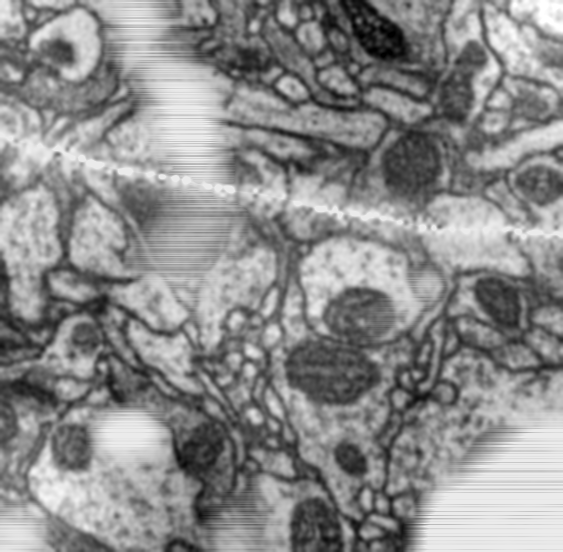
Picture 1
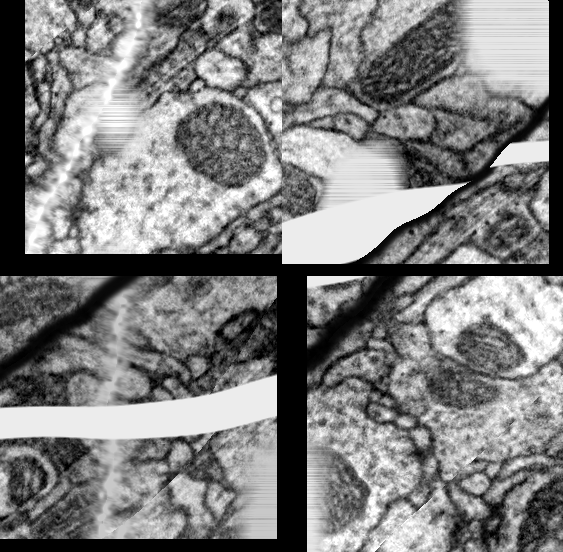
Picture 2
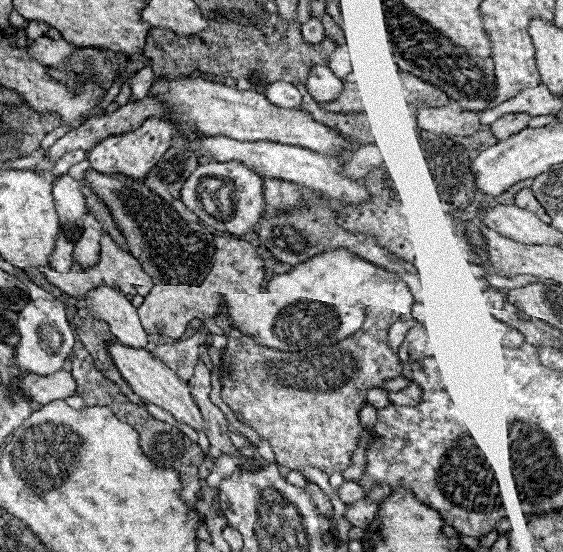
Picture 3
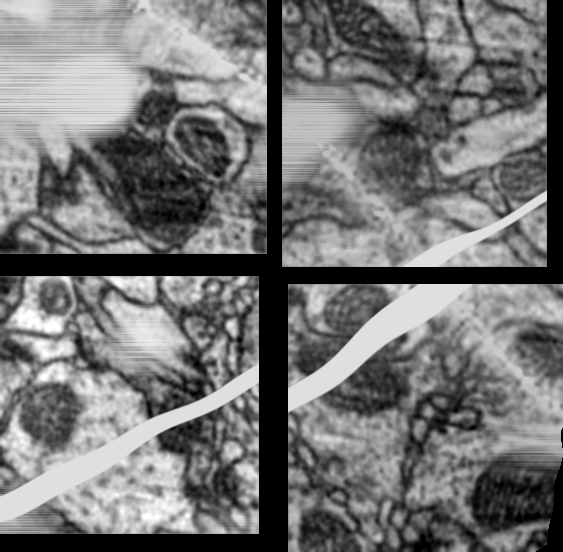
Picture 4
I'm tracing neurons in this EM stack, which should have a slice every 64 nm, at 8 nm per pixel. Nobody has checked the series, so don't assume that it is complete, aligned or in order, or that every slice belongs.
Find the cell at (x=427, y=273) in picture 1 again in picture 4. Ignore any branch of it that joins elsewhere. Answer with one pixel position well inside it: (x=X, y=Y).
(x=353, y=415)

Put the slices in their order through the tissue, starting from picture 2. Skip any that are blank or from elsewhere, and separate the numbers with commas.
2, 3, 4, 1

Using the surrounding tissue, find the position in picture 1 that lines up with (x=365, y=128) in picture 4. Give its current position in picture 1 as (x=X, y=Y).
(x=388, y=140)

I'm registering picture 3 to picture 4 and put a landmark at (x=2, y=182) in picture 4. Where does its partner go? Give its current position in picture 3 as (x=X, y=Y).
(x=20, y=238)

